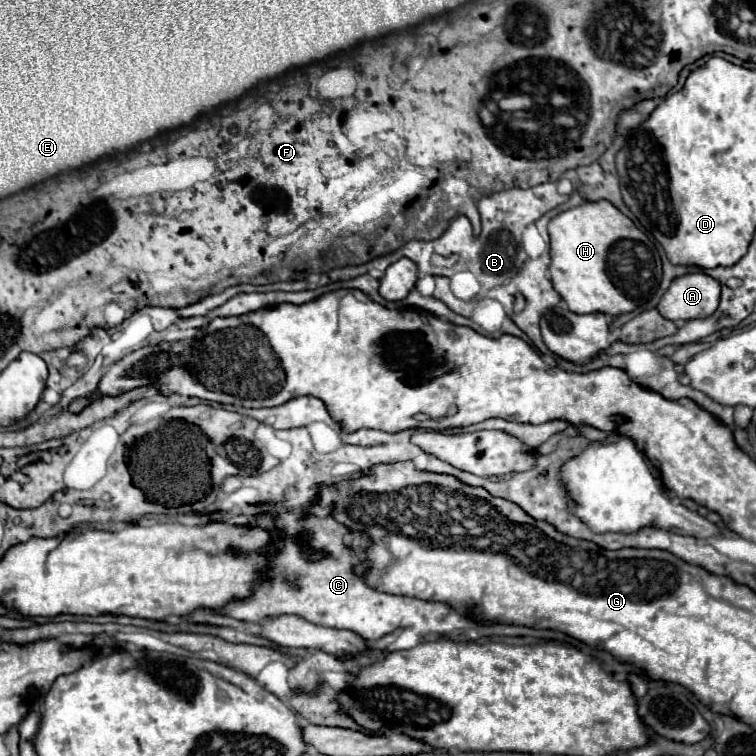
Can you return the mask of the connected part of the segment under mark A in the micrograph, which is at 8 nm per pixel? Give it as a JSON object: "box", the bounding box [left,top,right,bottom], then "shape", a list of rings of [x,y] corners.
{"box":[657,274,721,320],"shape":[[[685,274],[675,278],[661,298],[657,310],[667,320],[707,318],[719,306],[721,284],[707,274]]]}

